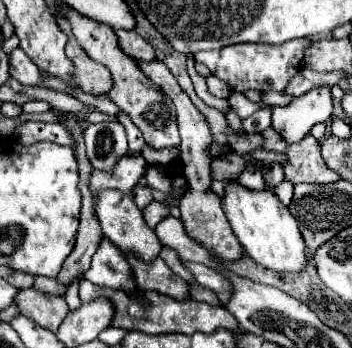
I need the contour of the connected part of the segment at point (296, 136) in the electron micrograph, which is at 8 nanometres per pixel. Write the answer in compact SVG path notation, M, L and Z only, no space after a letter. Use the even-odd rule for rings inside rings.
M330 89L308 91L300 99L290 101L286 107L272 107L272 129L288 143L298 143L310 135L316 123L324 123L332 115Z

